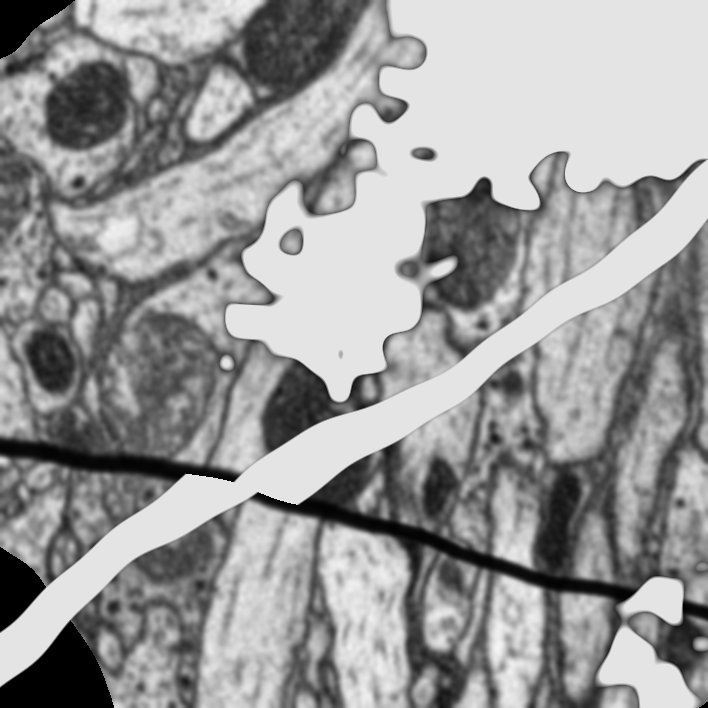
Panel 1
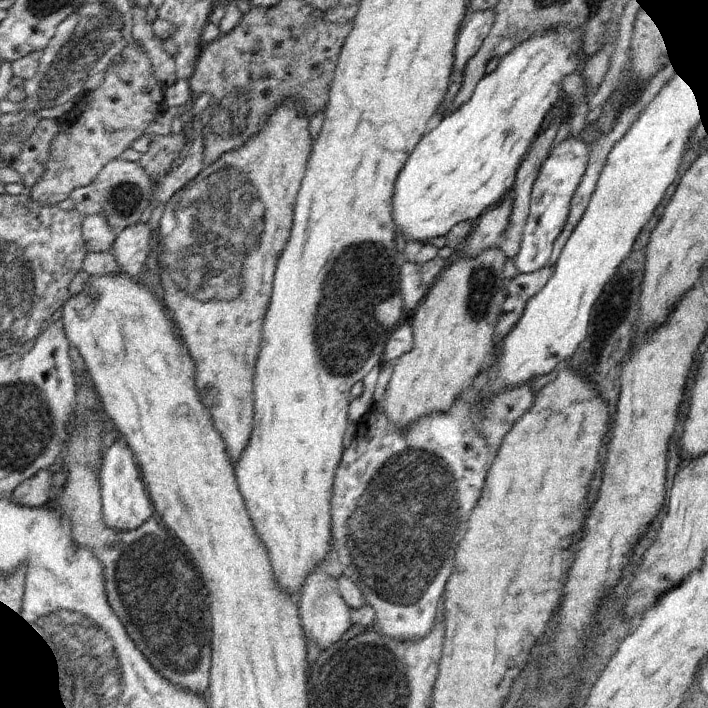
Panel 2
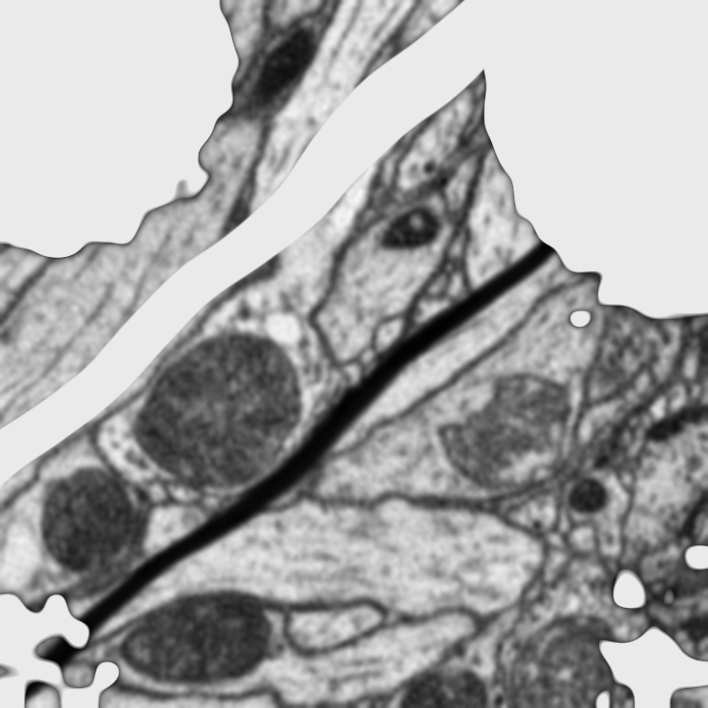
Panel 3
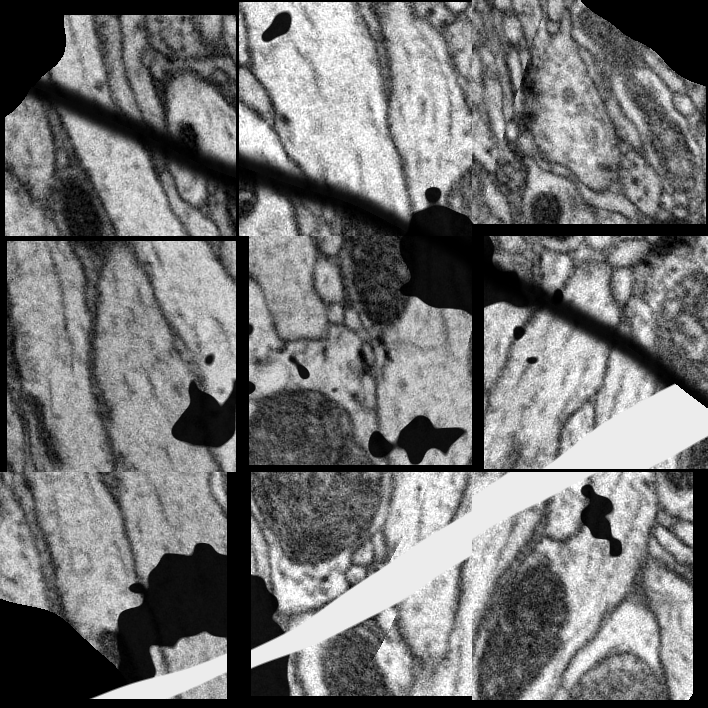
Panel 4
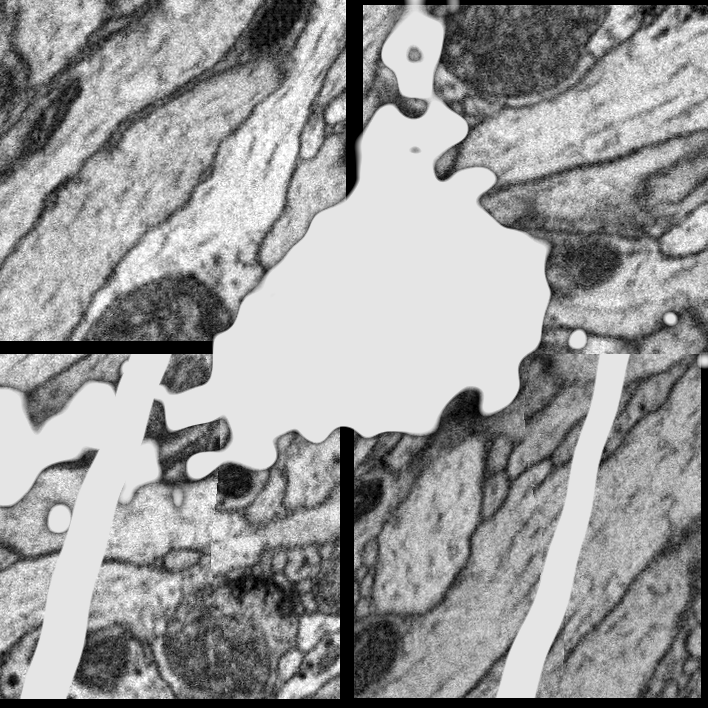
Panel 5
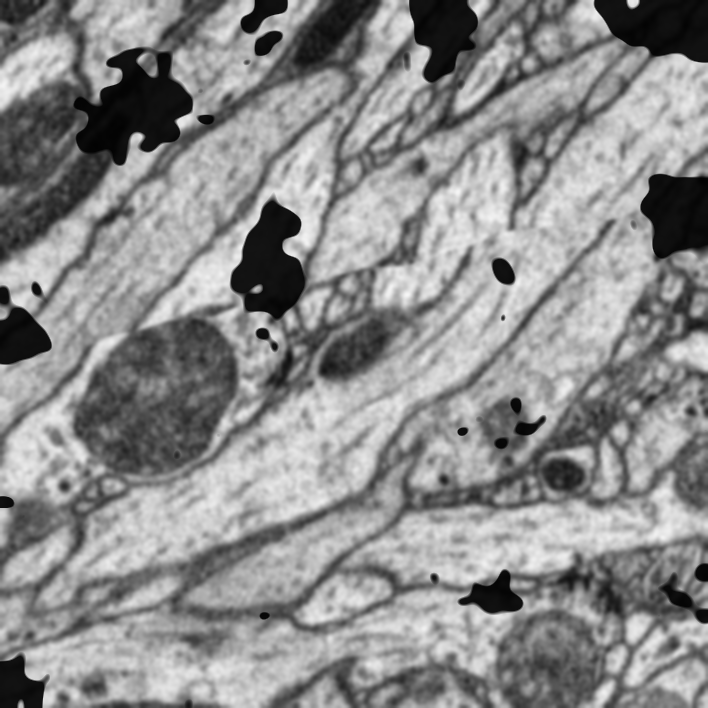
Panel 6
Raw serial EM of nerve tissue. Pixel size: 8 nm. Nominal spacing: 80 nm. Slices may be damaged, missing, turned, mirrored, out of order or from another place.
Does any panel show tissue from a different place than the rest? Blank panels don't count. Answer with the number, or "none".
none

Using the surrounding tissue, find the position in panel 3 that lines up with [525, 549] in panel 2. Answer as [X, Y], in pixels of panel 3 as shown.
[106, 272]

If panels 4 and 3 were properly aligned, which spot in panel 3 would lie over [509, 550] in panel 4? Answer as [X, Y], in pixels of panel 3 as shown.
[254, 587]

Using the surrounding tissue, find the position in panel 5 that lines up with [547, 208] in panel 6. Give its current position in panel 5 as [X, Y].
[504, 535]

